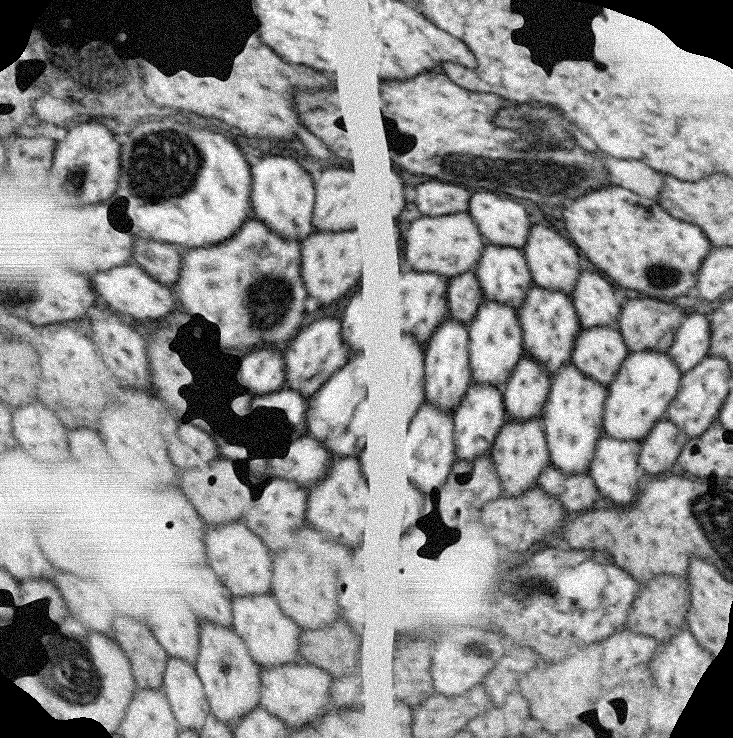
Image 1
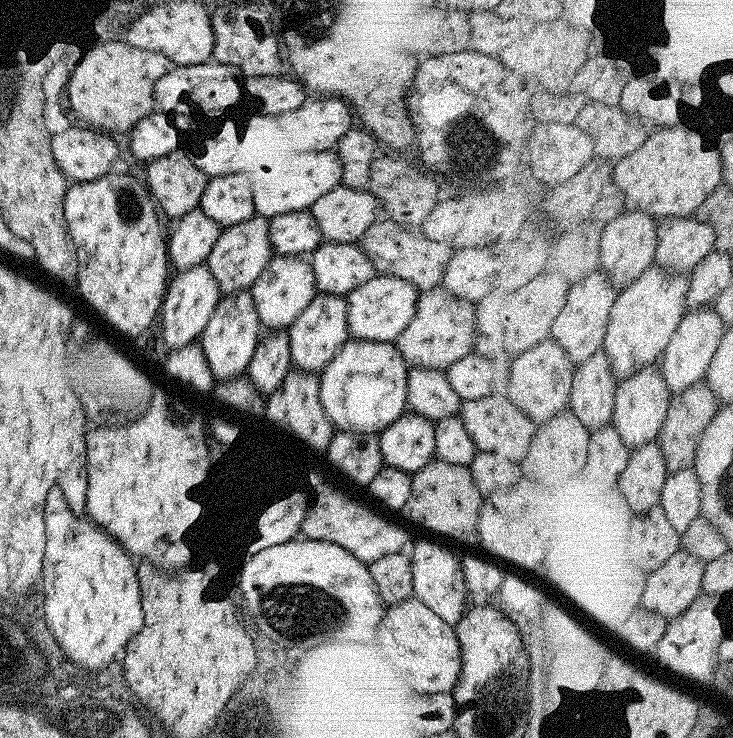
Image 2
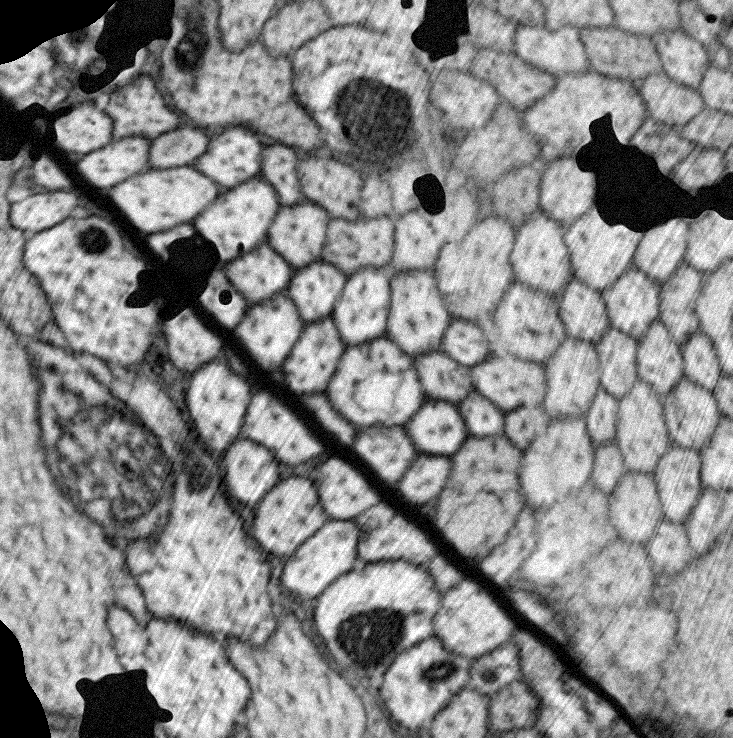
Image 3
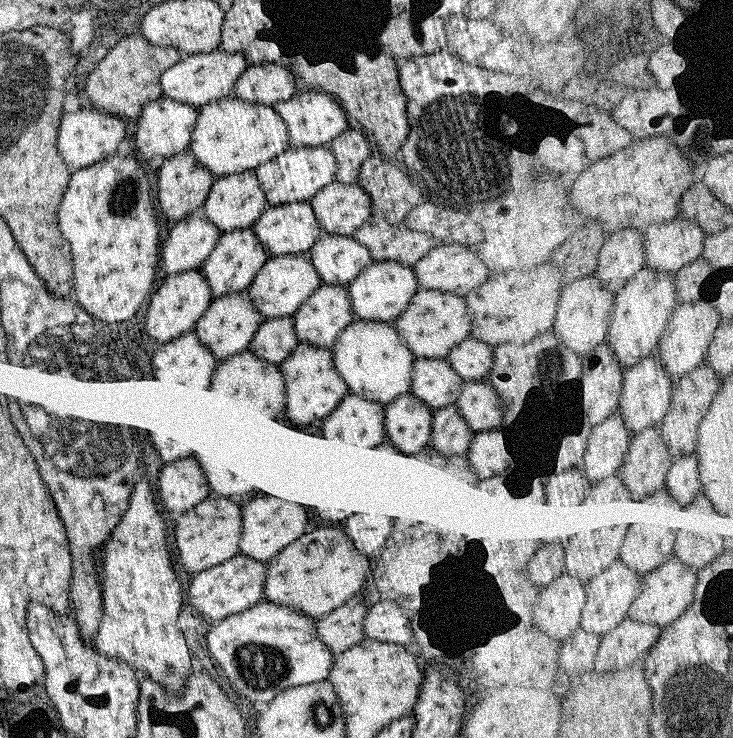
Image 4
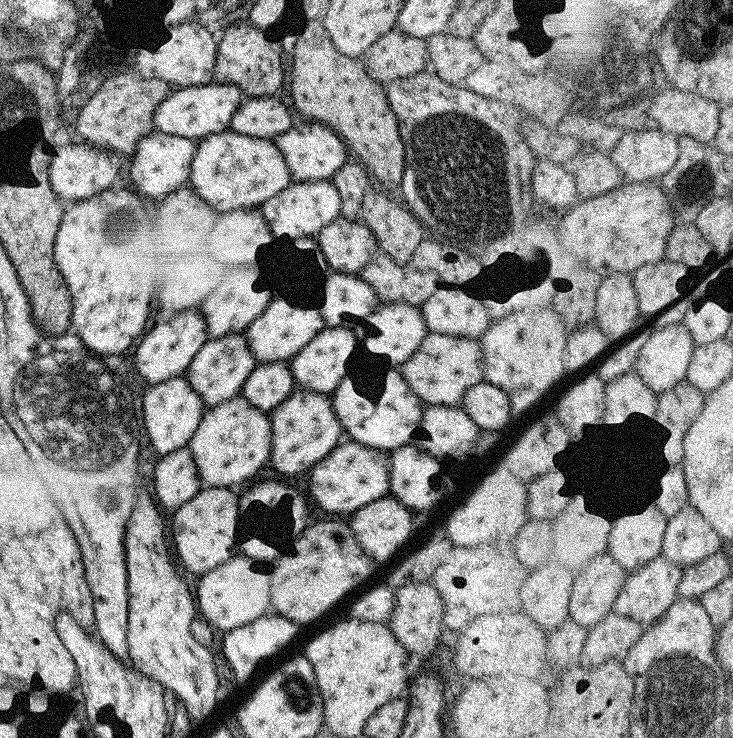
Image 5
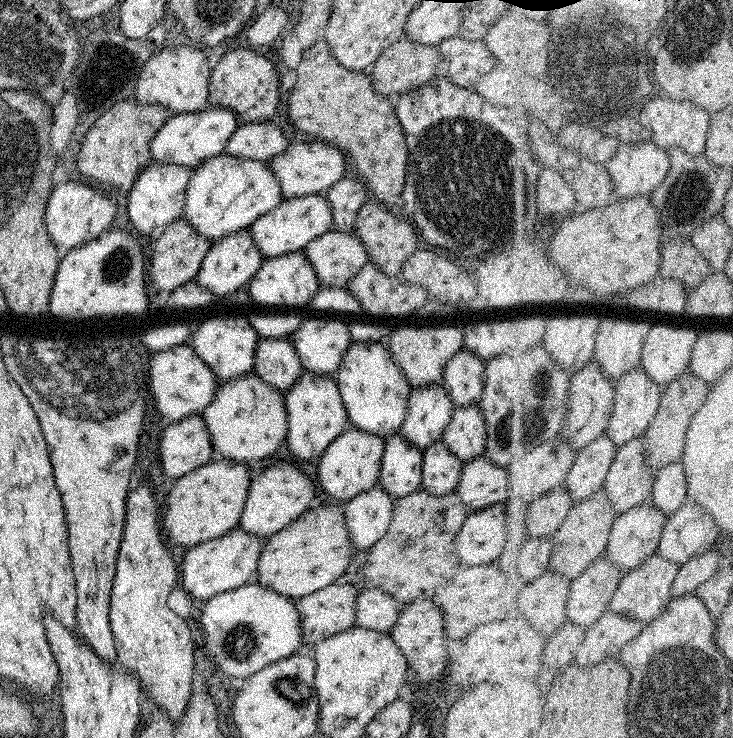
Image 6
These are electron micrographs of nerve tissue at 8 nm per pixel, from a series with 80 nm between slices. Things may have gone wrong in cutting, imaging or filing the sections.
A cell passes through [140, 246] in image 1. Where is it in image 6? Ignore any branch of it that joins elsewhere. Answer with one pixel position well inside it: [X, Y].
[330, 610]

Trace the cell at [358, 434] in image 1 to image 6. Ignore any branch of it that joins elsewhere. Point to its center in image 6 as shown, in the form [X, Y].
[375, 395]

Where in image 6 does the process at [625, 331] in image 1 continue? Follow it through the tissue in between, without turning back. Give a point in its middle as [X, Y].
[177, 256]

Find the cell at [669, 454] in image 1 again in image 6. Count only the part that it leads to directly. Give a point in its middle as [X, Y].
[262, 142]

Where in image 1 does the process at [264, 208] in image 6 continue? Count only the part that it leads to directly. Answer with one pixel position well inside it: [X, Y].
[641, 391]

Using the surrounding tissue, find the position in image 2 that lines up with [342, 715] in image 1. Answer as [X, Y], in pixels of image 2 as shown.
[637, 187]

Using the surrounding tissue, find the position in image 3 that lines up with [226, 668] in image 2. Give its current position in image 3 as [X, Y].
[335, 710]

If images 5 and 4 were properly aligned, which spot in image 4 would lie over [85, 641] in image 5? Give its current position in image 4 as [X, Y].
[56, 652]

